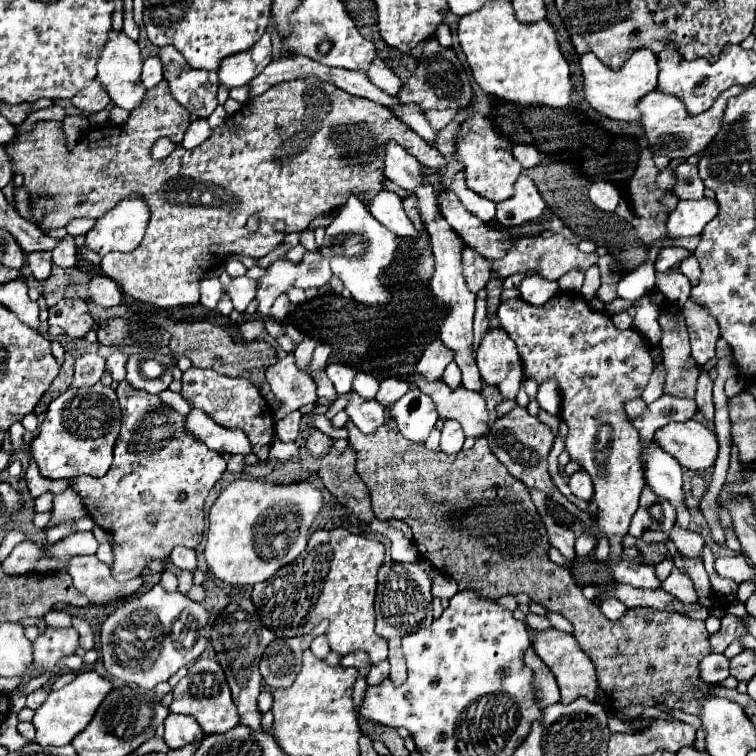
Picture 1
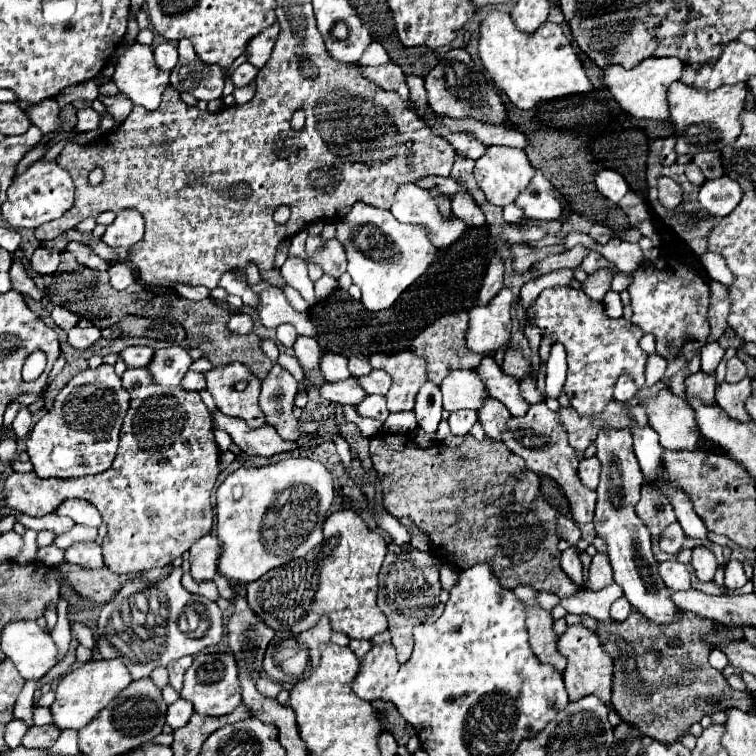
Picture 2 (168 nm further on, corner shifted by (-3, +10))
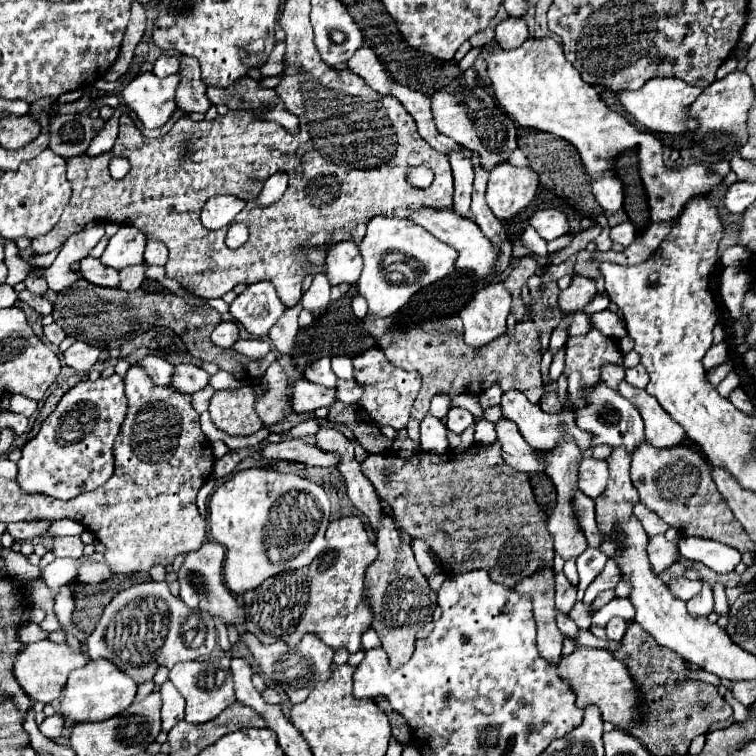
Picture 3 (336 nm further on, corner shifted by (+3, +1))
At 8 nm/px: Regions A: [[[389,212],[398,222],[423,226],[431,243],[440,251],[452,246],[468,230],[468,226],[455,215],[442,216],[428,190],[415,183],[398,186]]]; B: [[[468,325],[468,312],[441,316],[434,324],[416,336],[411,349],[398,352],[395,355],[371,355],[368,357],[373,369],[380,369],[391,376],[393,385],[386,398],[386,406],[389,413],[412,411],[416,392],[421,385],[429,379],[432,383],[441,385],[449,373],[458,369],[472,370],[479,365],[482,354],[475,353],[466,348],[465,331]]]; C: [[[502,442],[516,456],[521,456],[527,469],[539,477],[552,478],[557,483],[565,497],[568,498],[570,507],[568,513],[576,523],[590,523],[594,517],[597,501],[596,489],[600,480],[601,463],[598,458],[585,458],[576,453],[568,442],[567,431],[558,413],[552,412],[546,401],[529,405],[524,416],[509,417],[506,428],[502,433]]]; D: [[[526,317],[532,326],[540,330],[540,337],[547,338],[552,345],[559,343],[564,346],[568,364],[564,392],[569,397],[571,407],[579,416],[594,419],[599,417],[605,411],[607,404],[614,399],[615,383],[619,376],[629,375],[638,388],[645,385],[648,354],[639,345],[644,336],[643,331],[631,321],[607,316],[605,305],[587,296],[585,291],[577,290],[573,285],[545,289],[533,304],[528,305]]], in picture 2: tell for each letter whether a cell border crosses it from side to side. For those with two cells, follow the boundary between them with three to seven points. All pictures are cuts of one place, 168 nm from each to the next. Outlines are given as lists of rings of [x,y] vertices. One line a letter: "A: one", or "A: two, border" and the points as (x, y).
A: one
B: two, border (409, 350), (422, 355), (426, 359), (427, 378)
C: two, border (580, 458), (577, 464), (578, 478), (587, 487), (595, 490)
D: one

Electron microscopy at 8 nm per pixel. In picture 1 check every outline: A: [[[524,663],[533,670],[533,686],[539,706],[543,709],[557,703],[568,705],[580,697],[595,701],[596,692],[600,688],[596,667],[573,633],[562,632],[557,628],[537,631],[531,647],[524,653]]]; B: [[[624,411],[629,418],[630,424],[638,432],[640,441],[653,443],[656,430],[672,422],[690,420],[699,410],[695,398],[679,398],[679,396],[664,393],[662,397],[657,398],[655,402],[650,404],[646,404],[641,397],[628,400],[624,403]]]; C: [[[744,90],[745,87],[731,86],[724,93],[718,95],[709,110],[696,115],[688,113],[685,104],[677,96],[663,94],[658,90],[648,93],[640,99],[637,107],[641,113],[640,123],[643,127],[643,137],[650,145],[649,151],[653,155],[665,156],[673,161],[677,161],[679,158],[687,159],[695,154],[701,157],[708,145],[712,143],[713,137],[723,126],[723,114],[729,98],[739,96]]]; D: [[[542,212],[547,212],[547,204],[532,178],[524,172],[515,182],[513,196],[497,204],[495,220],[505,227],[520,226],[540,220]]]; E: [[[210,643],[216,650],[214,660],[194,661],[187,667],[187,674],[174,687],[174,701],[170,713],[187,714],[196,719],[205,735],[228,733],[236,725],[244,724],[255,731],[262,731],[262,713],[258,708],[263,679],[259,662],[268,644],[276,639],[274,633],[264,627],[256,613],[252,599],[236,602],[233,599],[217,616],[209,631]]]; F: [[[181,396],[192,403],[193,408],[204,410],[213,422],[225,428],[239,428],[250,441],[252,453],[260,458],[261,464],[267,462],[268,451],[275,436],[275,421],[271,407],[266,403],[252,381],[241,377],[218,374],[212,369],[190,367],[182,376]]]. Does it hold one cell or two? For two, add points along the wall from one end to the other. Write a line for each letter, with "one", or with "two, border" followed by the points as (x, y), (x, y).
A: two, border (531, 647), (553, 674), (558, 686), (560, 702)
B: two, border (647, 404), (645, 410), (638, 417), (633, 420), (629, 419)
C: one
D: one
E: two, border (216, 659), (218, 665), (223, 670), (231, 698), (238, 713), (239, 722)
F: one

